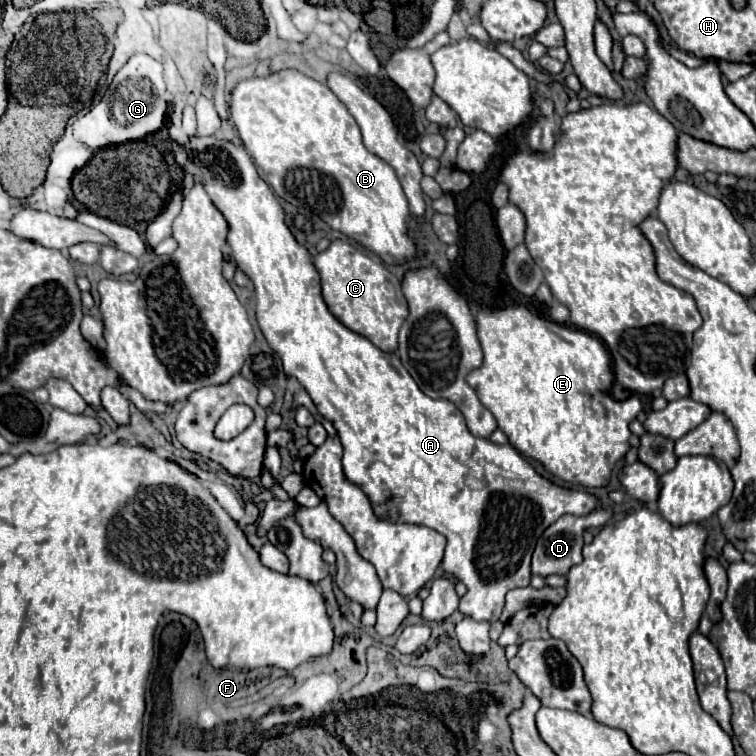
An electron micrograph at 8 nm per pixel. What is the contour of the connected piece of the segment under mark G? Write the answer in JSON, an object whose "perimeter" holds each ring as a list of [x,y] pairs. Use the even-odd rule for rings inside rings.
{"perimeter":[[[134,54],[114,76],[104,98],[84,116],[74,122],[74,136],[90,150],[100,150],[112,144],[142,140],[164,124],[166,114],[166,84],[162,64],[146,54]]]}

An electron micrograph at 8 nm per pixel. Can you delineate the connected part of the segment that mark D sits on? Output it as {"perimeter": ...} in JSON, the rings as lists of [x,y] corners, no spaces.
{"perimeter":[[[602,508],[602,510],[596,510],[588,516],[572,516],[572,514],[566,514],[566,516],[560,516],[554,524],[550,524],[550,528],[546,528],[546,532],[542,532],[542,536],[538,538],[536,542],[536,548],[534,548],[534,554],[532,554],[532,574],[538,574],[542,578],[550,576],[550,574],[560,574],[564,576],[574,564],[580,564],[582,562],[582,532],[588,528],[588,526],[594,526],[594,524],[606,524],[610,518],[612,518],[612,508]]]}

